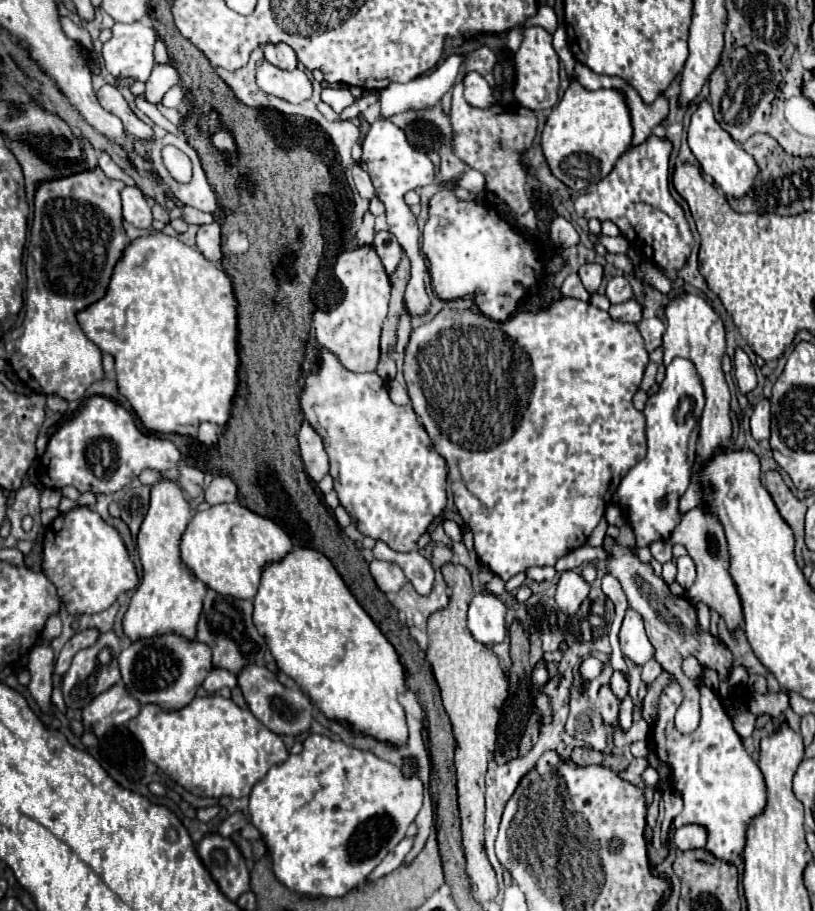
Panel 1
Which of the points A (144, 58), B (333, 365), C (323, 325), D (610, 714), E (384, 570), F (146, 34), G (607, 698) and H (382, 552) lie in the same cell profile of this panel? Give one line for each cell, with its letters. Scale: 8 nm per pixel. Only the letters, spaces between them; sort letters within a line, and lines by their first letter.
A F
B
C
D G
E
H

